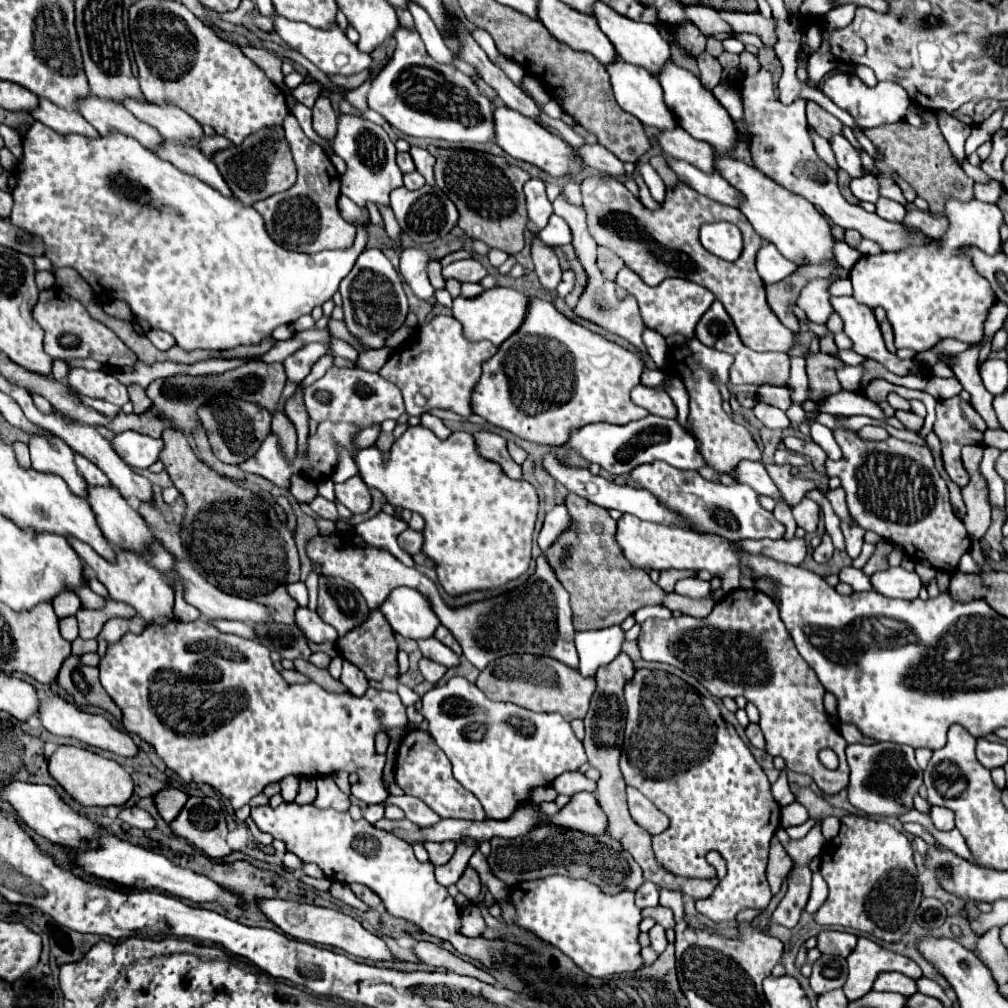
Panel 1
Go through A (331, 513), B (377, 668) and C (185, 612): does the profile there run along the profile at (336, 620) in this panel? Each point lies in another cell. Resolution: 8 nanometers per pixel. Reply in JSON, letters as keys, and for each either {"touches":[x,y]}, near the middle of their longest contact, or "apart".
{"A":"apart","B":{"touches":[356,626]},"C":"apart"}

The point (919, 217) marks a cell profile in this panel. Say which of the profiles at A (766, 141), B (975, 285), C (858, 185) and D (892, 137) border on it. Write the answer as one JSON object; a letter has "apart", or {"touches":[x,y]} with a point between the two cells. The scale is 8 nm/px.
{"A":{"touches":[916,230]},"B":{"touches":[946,228]},"C":"apart","D":{"touches":[935,213]}}

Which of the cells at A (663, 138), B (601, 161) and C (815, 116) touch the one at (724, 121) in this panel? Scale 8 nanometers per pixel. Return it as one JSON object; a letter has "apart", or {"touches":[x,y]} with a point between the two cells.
{"A":{"touches":[697,138]},"B":"apart","C":"apart"}

